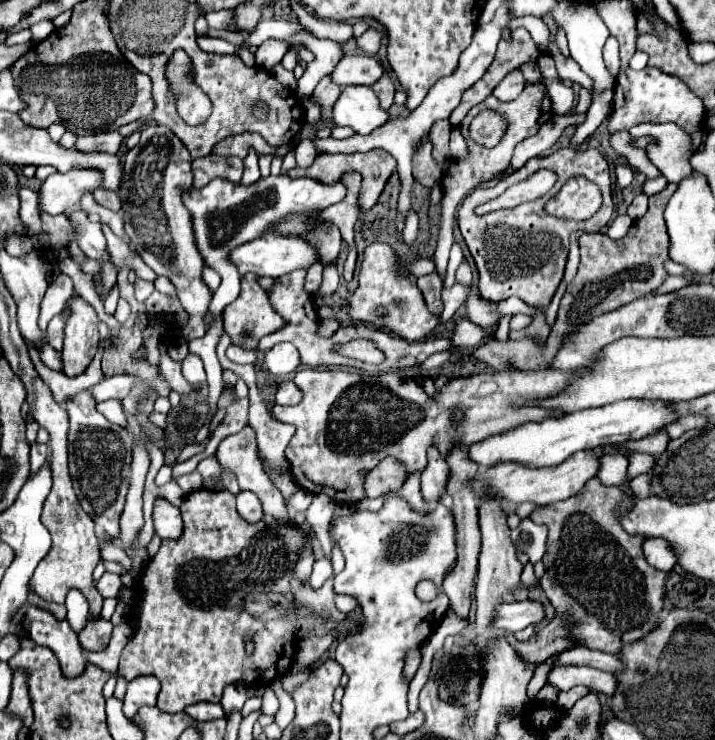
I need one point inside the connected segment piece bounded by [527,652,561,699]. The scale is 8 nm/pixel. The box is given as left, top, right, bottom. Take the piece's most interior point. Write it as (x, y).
(539, 679)

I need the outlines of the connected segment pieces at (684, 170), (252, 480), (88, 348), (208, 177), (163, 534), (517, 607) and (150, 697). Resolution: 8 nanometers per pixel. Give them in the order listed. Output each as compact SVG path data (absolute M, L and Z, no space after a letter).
M637 124L629 130L631 138L649 136L649 160L663 172L669 182L689 178L693 168L689 164L689 136L677 124Z
M245 426L241 432L227 436L227 438L219 444L219 450L217 450L215 458L219 460L219 464L221 464L225 470L233 470L233 472L235 472L241 490L249 490L249 492L257 494L257 498L261 500L261 506L263 506L265 514L269 514L269 516L275 518L277 522L295 524L295 520L291 520L289 514L287 514L287 506L285 506L285 502L283 502L281 492L273 486L273 482L269 480L269 476L267 476L265 470L263 470L263 464L261 464L261 458L259 458L259 450L257 450L255 432L253 432L251 426Z
M71 296L65 310L71 314L63 328L63 372L69 378L75 378L85 372L95 356L95 348L99 344L99 318L81 296Z
M211 154L209 158L197 158L193 160L193 174L195 174L193 186L203 188L215 178L239 184L241 172L243 172L241 158L223 158L215 154Z
M157 498L153 508L153 526L155 526L155 536L159 536L161 540L179 538L183 532L183 520L179 508L163 498Z
M533 600L525 602L511 602L511 604L499 604L493 614L493 626L507 632L517 632L527 628L529 624L537 624L543 620L543 606Z
M139 676L131 680L127 686L125 700L123 700L123 714L127 718L133 718L141 706L145 704L155 706L159 690L161 690L161 684L153 676Z

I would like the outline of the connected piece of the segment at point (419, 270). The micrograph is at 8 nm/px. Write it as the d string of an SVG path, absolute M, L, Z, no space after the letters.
M413 260L411 264L407 264L407 270L409 270L413 276L417 276L417 278L435 272L433 268L435 268L435 264L433 264L431 260Z

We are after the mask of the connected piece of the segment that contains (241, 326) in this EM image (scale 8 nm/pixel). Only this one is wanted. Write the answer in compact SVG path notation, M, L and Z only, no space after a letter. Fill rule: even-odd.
M243 276L239 298L233 302L233 306L225 308L225 332L229 334L231 342L237 346L243 342L257 346L263 336L277 332L283 326L285 320L269 304L267 292L257 284L257 276ZM243 330L249 332L247 338L243 336Z

